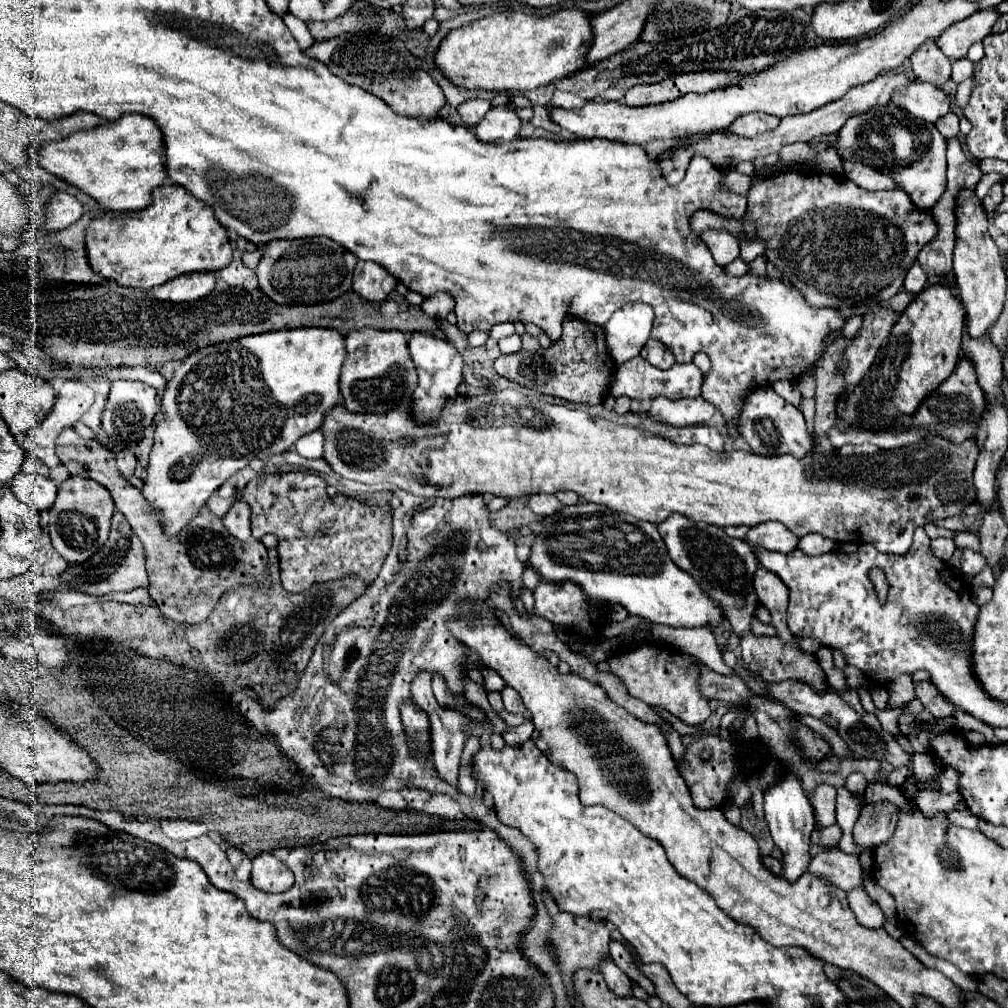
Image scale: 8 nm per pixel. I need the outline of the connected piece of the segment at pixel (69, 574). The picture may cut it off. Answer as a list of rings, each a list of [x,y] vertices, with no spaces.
[[[115,510],[107,544],[103,544],[103,548],[95,556],[85,560],[83,564],[75,564],[75,566],[71,564],[65,572],[61,572],[59,578],[63,584],[67,584],[83,594],[89,594],[89,596],[105,596],[111,592],[129,592],[139,586],[147,586],[145,550],[143,550],[141,540],[137,538],[137,534],[133,534],[123,512]]]

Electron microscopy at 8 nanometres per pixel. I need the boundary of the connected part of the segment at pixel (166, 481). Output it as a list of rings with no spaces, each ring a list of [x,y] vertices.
[[[289,328],[221,342],[193,352],[175,370],[161,400],[165,418],[157,424],[141,494],[157,516],[165,536],[177,536],[207,498],[253,458],[287,452],[301,436],[317,430],[329,408],[339,404],[339,374],[345,362],[345,338],[335,328]]]

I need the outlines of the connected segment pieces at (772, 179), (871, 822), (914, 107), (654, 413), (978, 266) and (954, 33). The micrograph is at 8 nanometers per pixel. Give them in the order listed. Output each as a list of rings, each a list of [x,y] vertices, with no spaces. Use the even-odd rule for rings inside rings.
[[[801,166],[781,168],[775,176],[755,176],[753,186],[745,196],[747,212],[741,220],[733,216],[715,216],[715,212],[709,210],[697,210],[689,220],[689,228],[693,228],[695,236],[701,236],[705,230],[727,230],[737,240],[761,240],[765,244],[765,260],[779,268],[783,280],[787,280],[791,288],[797,288],[813,308],[855,308],[855,312],[861,312],[869,306],[869,300],[877,300],[877,304],[891,300],[903,288],[905,272],[915,264],[919,250],[939,232],[933,214],[917,212],[909,196],[901,190],[871,192],[859,188],[849,178],[843,180],[833,174],[817,174]],[[745,222],[755,226],[753,238],[745,232]]]
[[[891,802],[867,804],[853,828],[853,842],[861,850],[871,850],[879,844],[885,844],[897,824],[897,806]]]
[[[915,82],[907,86],[905,90],[897,92],[891,102],[925,122],[937,122],[951,112],[951,98],[929,82]]]
[[[659,396],[651,402],[651,408],[649,408],[649,416],[653,420],[673,426],[673,428],[707,424],[713,414],[715,414],[715,406],[705,402],[701,396],[699,398],[679,398],[679,400]]]
[[[963,190],[957,198],[957,230],[955,230],[955,254],[953,254],[953,274],[957,280],[961,302],[967,310],[967,332],[969,336],[985,336],[995,326],[1003,312],[1007,274],[1003,266],[1003,256],[987,230],[989,222],[983,214],[983,206],[975,192]]]
[[[997,6],[981,8],[981,10],[973,12],[973,16],[967,16],[965,20],[959,20],[957,24],[949,26],[937,38],[937,44],[945,52],[947,58],[951,58],[951,60],[965,58],[969,48],[975,42],[983,42],[983,38],[991,34],[991,30],[999,18],[1001,18],[1001,14],[999,14]]]

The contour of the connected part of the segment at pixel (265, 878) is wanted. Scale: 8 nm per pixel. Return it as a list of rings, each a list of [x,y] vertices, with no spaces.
[[[259,854],[253,858],[251,884],[261,892],[285,892],[293,886],[293,872],[275,856]]]

